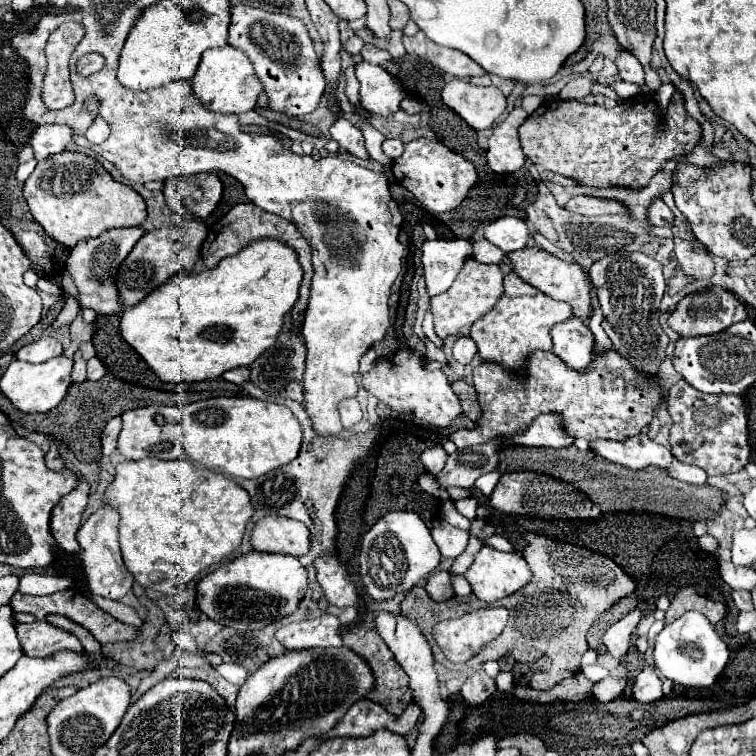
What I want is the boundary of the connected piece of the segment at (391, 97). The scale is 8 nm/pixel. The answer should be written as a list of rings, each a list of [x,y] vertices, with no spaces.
[[[359,62],[355,70],[361,84],[361,106],[379,116],[395,114],[399,110],[399,102],[405,98],[401,84],[381,66],[373,66],[369,62]]]

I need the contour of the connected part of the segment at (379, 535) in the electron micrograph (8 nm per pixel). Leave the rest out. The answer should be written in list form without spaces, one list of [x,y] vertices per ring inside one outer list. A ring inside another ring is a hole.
[[[389,512],[385,514],[365,536],[359,554],[359,574],[367,588],[369,598],[387,600],[399,592],[411,590],[419,580],[427,578],[441,562],[437,544],[433,542],[429,528],[415,512]]]

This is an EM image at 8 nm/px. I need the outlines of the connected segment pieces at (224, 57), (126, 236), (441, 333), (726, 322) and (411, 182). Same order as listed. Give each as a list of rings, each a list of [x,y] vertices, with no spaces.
[[[225,46],[219,50],[207,50],[191,82],[193,82],[193,96],[199,102],[203,102],[207,110],[215,110],[219,114],[239,116],[243,112],[251,112],[255,108],[257,96],[263,92],[263,86],[255,76],[249,58],[231,46]]]
[[[141,226],[133,228],[111,228],[105,230],[97,238],[81,240],[67,258],[65,270],[73,276],[75,286],[79,290],[79,304],[81,308],[91,308],[97,314],[119,314],[123,306],[119,304],[119,294],[115,288],[115,272],[121,266],[121,262],[127,258],[129,250],[139,242],[139,238],[145,234]]]
[[[467,258],[453,286],[447,292],[431,300],[431,308],[435,312],[435,334],[439,338],[447,338],[459,332],[461,328],[475,324],[479,318],[483,318],[483,314],[487,314],[487,310],[491,310],[491,306],[495,306],[495,300],[499,300],[501,296],[503,296],[501,268],[491,266],[491,264],[481,264],[481,262],[475,262],[473,258]]]
[[[709,286],[707,290],[697,290],[693,294],[687,294],[677,308],[671,312],[667,324],[673,328],[679,336],[707,336],[707,334],[717,334],[729,328],[735,322],[747,320],[747,310],[745,306],[725,288],[721,286]]]
[[[417,138],[405,144],[401,158],[393,160],[393,176],[397,184],[407,188],[431,212],[449,212],[457,208],[477,182],[475,166],[469,160],[451,152],[443,142],[433,142],[427,138]]]

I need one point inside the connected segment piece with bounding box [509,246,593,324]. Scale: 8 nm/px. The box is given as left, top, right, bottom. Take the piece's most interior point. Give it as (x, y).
(561, 280)

